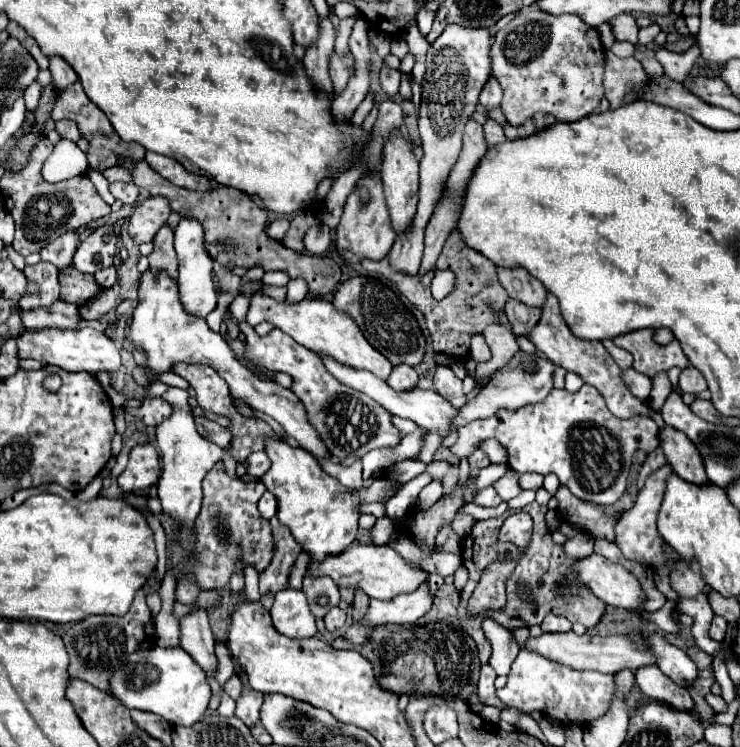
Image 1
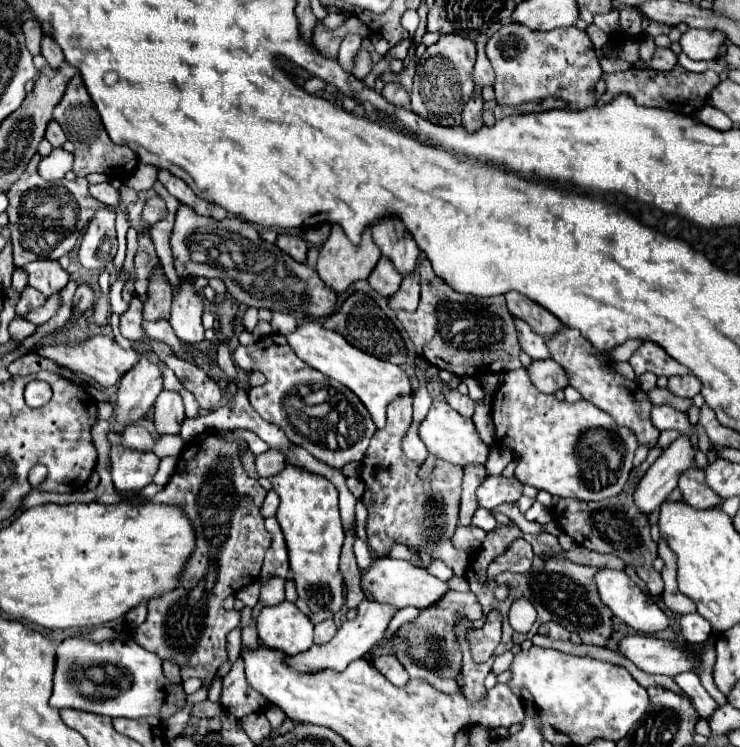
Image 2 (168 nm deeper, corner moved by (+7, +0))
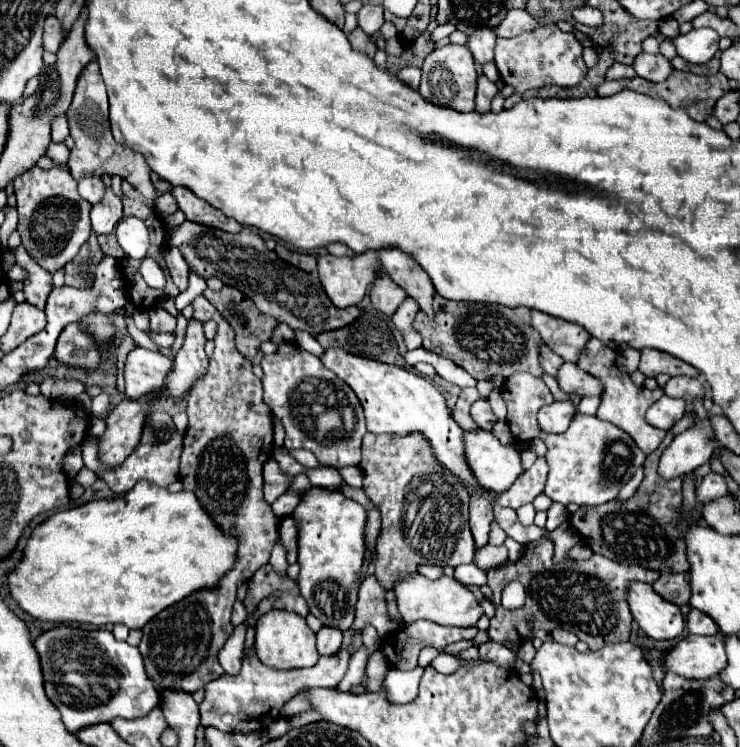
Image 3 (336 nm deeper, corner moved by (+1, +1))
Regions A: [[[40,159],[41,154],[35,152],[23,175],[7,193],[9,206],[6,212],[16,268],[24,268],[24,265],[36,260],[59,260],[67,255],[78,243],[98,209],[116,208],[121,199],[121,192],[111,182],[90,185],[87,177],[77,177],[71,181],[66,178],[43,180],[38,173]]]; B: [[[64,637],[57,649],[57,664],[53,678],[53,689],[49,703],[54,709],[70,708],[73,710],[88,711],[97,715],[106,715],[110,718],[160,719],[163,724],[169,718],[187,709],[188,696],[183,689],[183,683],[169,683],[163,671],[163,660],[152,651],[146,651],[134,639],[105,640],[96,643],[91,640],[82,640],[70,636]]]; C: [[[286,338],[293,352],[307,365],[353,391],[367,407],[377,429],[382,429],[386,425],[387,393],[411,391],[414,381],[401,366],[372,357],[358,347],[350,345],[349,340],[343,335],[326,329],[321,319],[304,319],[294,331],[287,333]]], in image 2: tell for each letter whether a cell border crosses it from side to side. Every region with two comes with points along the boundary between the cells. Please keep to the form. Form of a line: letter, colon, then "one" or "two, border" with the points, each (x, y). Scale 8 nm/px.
A: two, border (89, 184), (88, 192), (107, 206)
B: one
C: one

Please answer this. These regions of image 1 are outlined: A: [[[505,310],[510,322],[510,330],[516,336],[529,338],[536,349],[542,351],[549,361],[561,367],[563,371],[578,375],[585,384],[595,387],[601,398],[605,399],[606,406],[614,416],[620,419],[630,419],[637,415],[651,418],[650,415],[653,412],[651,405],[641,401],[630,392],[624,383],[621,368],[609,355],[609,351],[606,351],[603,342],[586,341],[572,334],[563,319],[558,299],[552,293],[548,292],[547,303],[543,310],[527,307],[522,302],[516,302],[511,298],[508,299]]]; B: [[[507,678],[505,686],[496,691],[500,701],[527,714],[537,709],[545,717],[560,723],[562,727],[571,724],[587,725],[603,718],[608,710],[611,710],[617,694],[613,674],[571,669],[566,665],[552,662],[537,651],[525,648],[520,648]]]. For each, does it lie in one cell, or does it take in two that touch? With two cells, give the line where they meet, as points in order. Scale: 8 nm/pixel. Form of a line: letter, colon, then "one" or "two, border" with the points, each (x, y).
A: two, border (542, 310), (538, 322), (528, 334), (529, 337)
B: one

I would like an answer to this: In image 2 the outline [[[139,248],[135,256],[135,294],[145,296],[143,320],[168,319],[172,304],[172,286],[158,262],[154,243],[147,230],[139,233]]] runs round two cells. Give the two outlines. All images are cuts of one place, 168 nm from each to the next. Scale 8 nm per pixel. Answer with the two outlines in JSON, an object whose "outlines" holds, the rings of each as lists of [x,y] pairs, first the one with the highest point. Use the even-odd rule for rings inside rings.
{"outlines":[[[[147,230],[139,233],[138,239],[139,248],[134,261],[136,266],[134,291],[137,296],[145,296],[148,290],[150,274],[152,274],[152,266],[158,262],[158,257],[156,257],[155,246],[150,240]]],[[[161,262],[152,266],[146,300],[143,302],[143,320],[168,319],[172,304],[172,286]]]]}

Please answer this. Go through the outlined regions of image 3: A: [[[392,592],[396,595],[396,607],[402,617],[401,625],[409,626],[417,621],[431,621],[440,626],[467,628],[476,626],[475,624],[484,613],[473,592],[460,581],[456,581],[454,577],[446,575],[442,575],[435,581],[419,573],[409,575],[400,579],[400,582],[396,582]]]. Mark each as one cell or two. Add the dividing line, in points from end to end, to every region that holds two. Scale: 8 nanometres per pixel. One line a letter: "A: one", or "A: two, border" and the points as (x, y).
A: one

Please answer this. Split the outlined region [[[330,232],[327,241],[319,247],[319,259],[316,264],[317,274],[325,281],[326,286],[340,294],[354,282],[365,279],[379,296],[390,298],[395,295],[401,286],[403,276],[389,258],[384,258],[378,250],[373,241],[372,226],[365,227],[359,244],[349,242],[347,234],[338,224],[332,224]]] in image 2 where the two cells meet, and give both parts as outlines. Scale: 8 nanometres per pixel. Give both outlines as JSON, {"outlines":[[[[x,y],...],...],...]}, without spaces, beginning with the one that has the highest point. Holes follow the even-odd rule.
{"outlines":[[[[332,224],[330,232],[327,241],[319,247],[319,259],[317,259],[316,270],[321,279],[325,281],[326,286],[331,287],[340,294],[354,282],[369,278],[382,254],[373,241],[372,226],[365,227],[359,244],[349,242],[347,234],[338,224]]],[[[381,256],[373,272],[366,280],[379,296],[390,298],[395,295],[401,286],[403,276],[393,266],[389,258]]]]}

